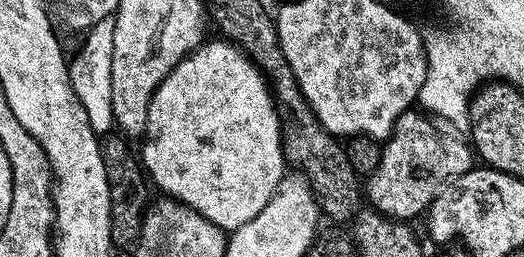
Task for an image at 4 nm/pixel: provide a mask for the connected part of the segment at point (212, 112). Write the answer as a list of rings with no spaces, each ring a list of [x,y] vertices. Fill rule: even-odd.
[[[204,41],[202,45],[191,51],[183,61],[176,64],[167,75],[164,82],[155,90],[151,103],[147,109],[147,139],[143,142],[143,154],[141,162],[149,175],[150,181],[160,186],[165,193],[169,194],[176,203],[195,210],[201,217],[205,217],[213,225],[219,226],[224,232],[239,230],[245,223],[252,222],[265,208],[265,204],[279,189],[279,182],[285,173],[285,159],[283,157],[283,133],[279,127],[279,113],[275,110],[275,100],[271,96],[271,87],[263,72],[256,68],[254,62],[247,57],[246,53],[234,41],[210,42]]]

